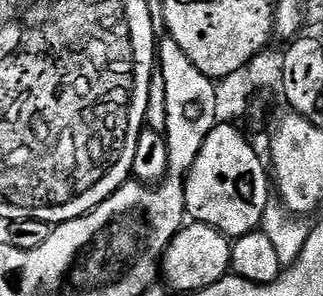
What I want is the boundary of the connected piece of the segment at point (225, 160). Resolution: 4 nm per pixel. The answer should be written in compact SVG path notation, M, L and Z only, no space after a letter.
M216 124L206 135L206 143L202 143L202 151L198 151L198 159L194 159L191 171L184 182L186 191L187 216L195 224L209 225L229 239L235 239L255 233L263 226L264 212L270 200L270 173L266 161L256 154L256 149L244 138L244 133L235 124Z

